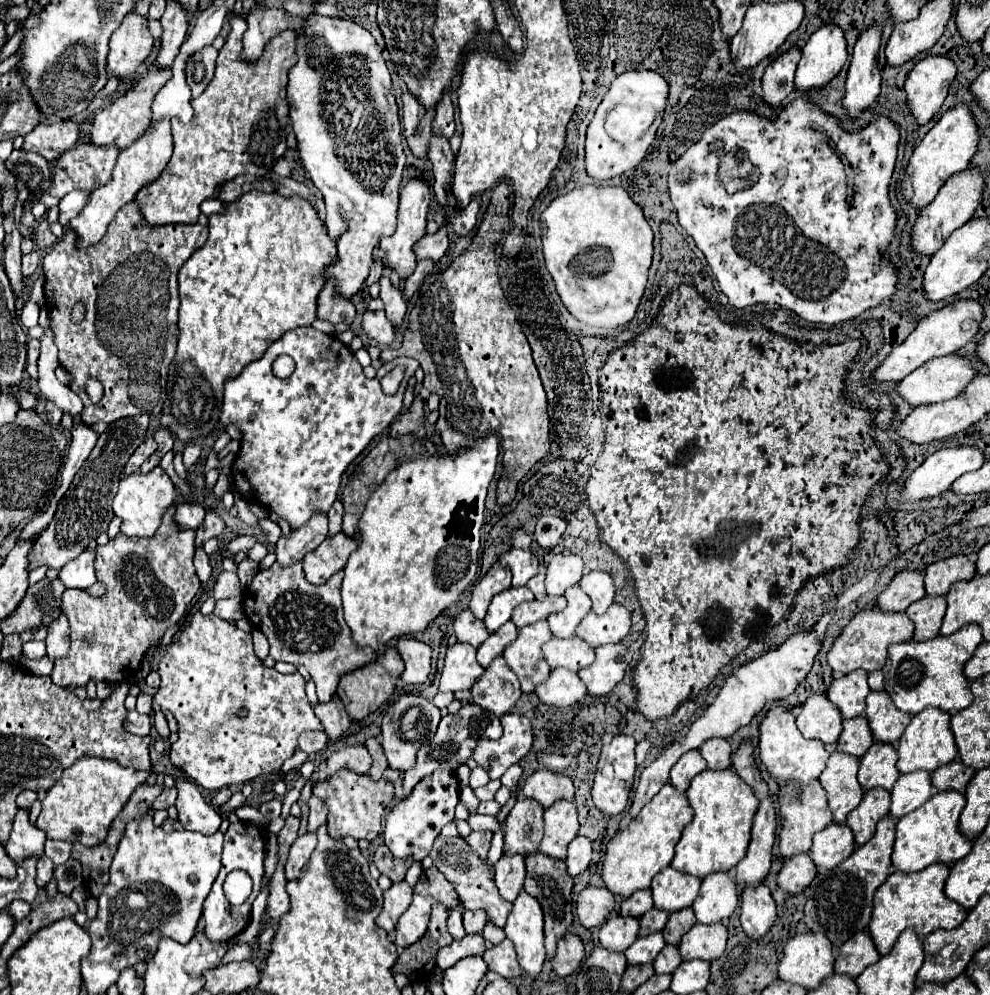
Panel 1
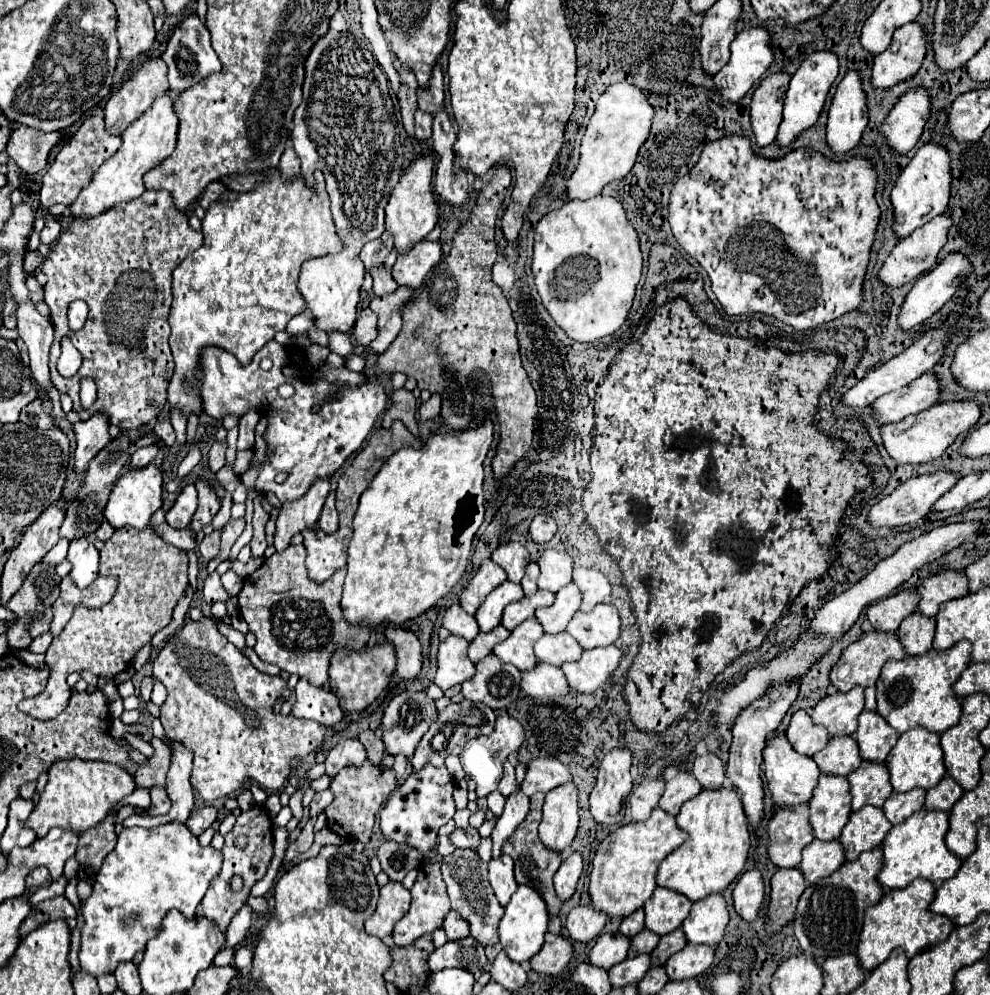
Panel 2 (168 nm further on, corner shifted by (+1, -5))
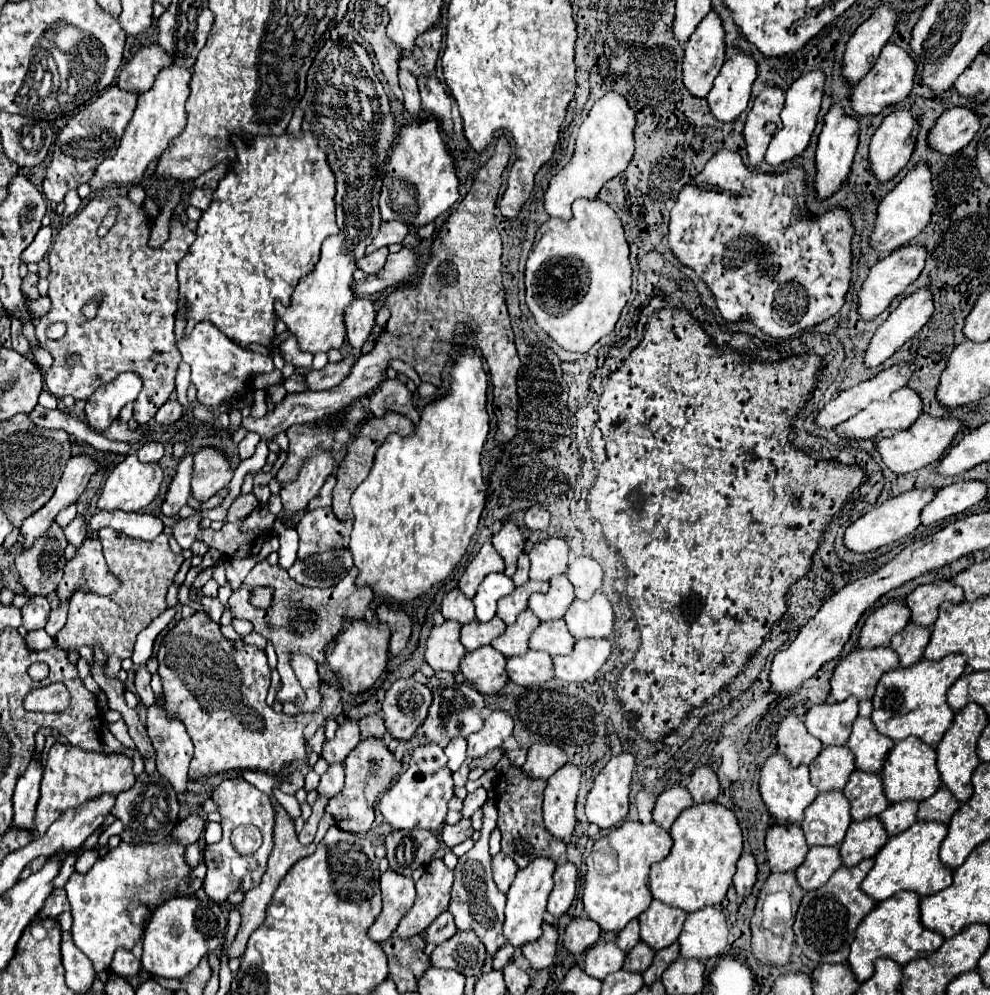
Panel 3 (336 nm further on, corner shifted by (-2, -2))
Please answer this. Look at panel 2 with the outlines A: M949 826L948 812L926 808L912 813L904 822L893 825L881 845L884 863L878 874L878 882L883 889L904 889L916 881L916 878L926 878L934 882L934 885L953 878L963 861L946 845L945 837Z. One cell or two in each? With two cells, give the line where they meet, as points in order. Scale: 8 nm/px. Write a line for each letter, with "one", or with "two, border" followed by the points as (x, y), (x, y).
A: one

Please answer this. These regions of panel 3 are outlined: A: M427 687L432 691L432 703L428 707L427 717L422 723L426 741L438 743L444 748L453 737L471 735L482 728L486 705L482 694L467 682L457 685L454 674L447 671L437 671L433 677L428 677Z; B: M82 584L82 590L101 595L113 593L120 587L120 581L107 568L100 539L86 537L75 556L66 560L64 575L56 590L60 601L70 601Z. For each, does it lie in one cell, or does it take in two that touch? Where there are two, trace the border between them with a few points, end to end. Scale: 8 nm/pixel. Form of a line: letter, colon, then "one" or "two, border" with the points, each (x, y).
A: one
B: one

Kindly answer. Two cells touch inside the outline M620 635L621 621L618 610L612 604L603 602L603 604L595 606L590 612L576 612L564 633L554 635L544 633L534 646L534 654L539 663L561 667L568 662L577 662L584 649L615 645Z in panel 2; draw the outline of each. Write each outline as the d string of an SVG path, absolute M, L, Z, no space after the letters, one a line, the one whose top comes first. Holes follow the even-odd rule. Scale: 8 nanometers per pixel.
M603 602L590 612L576 612L565 631L576 639L582 649L615 645L621 635L619 612L612 604Z
M545 634L534 646L534 654L539 663L561 667L568 662L577 662L584 649L570 634Z

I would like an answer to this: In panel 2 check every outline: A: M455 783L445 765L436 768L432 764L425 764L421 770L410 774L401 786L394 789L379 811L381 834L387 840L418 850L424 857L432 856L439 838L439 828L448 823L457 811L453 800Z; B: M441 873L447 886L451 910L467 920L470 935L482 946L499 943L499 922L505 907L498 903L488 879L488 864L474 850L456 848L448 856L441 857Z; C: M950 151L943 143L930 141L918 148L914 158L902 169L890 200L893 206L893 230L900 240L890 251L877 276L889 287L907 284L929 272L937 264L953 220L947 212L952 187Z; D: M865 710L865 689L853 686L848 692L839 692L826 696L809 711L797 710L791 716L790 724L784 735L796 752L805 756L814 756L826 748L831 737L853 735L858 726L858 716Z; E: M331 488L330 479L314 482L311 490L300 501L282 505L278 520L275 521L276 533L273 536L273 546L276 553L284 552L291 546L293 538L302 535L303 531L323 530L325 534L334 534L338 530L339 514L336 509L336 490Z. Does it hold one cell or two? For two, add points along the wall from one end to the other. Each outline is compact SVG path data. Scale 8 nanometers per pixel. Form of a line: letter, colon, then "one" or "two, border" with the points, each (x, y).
A: one
B: one
C: two, border (946, 212), (944, 211), (932, 217), (916, 227), (908, 235), (899, 239)
D: two, border (810, 712), (811, 718), (816, 723), (821, 724), (831, 736)
E: two, border (330, 489), (319, 513), (317, 522), (319, 528)

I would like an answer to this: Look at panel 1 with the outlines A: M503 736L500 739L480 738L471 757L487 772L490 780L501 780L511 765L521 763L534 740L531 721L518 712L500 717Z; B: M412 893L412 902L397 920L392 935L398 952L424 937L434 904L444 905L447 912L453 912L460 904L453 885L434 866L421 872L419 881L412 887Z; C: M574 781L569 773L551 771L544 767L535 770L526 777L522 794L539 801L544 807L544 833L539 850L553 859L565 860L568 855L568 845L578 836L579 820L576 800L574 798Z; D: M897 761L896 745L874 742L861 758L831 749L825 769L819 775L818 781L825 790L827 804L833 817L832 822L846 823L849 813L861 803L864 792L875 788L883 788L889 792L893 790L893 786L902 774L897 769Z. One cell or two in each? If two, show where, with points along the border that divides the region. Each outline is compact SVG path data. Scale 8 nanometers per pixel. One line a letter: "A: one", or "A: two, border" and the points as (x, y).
A: one
B: one
C: two, border (574, 799), (555, 800), (544, 809)
D: two, border (860, 758), (856, 778), (864, 791)

